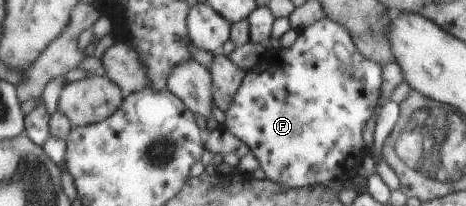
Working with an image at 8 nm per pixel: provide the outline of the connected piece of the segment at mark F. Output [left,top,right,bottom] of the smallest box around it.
[223,17,380,189]

